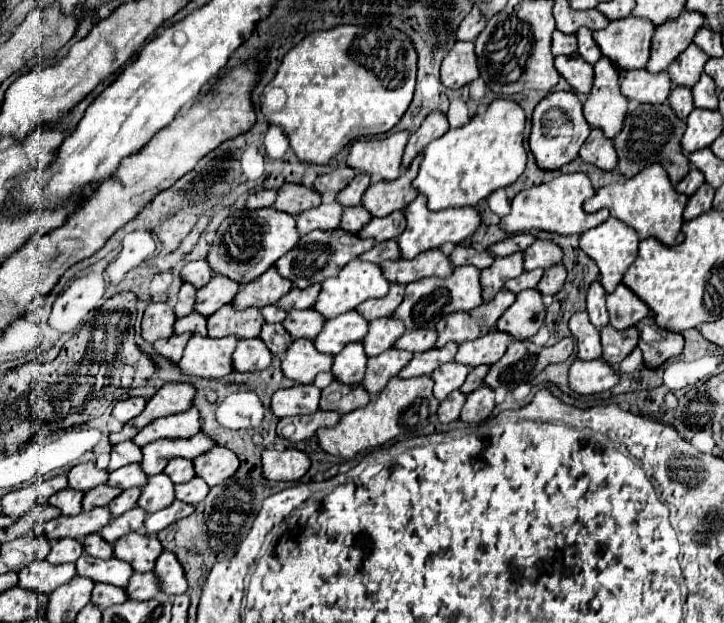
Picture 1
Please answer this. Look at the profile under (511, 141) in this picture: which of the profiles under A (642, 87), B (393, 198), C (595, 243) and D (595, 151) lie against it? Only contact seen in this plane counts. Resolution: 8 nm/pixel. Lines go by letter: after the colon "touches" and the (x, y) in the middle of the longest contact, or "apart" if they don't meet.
A: apart
B: touches (413, 186)
C: apart
D: apart

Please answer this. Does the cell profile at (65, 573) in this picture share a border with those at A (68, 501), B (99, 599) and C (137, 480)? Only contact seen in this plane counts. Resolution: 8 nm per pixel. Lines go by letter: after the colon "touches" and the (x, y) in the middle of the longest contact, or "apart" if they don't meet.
A: apart
B: apart
C: apart

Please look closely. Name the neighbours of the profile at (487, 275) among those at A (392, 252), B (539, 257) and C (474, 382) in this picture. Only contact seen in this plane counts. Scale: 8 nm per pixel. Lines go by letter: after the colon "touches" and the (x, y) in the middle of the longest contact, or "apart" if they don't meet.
A: apart
B: touches (523, 260)
C: apart

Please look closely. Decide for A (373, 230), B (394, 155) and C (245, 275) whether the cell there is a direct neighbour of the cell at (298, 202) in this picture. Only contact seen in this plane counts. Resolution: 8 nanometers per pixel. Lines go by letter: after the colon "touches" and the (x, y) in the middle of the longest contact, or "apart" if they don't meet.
A: apart
B: apart
C: touches (284, 211)

